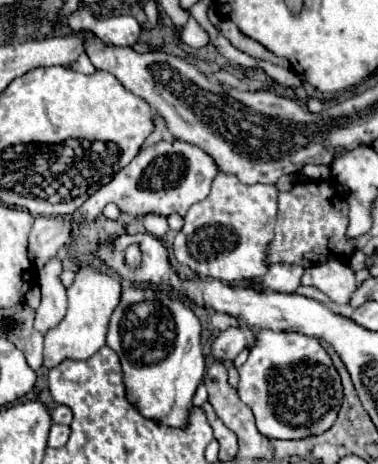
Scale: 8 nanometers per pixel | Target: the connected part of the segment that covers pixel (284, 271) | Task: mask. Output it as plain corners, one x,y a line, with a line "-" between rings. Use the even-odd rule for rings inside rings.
276,263
270,265
268,273
262,279
256,279
256,283
262,283
268,291
282,291
282,293
294,293
300,285
300,277
304,275
302,265
292,263

